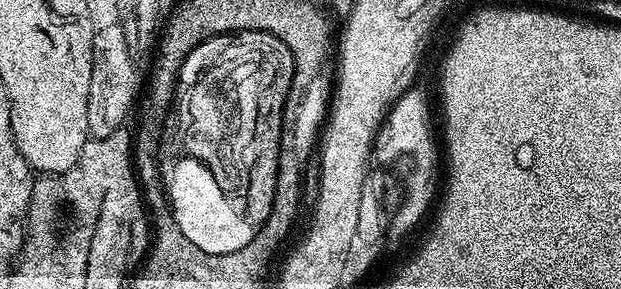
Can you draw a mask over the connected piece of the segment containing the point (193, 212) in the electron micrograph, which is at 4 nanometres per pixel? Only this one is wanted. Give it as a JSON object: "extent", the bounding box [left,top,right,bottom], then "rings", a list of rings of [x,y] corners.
{"extent":[160,31,295,254],"rings":[[[237,31],[230,35],[218,35],[206,39],[189,57],[185,57],[185,65],[181,65],[179,86],[175,89],[174,114],[179,114],[179,119],[172,118],[165,131],[166,143],[160,156],[160,173],[166,198],[175,215],[176,223],[181,227],[184,236],[193,242],[197,249],[209,254],[227,254],[239,250],[243,245],[253,241],[261,229],[261,225],[269,217],[270,206],[275,200],[275,178],[277,177],[277,161],[279,160],[279,138],[283,128],[283,106],[287,100],[287,91],[295,76],[295,62],[293,53],[285,41],[279,39],[278,34],[270,31]]]}

